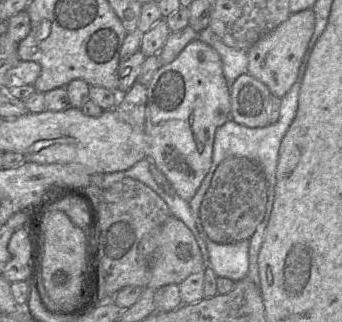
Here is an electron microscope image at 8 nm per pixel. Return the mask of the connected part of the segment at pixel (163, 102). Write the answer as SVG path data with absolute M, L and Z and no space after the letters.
M194 39L171 63L162 65L146 87L144 134L147 141L147 158L154 162L171 182L177 195L189 202L210 170L216 131L230 119L230 88L223 75L220 55L210 45Z

